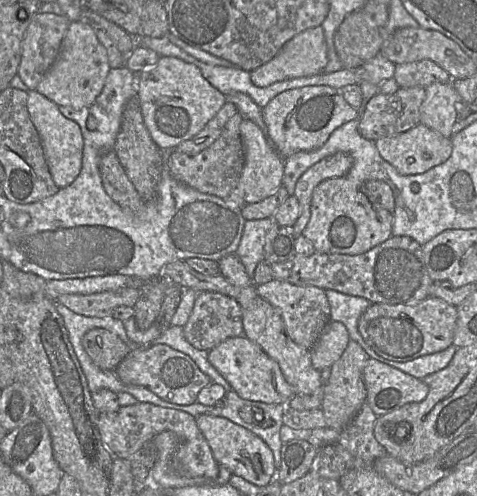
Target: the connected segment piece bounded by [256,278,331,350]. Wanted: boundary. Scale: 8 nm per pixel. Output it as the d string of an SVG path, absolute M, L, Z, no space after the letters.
M274 278L256 288L259 296L279 311L288 336L297 345L310 350L331 321L330 304L325 290L316 286L294 285Z

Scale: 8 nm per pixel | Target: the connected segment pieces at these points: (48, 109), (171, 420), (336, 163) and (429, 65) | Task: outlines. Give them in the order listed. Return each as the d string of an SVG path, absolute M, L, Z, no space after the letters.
M36 90L28 92L27 110L40 136L53 181L60 189L69 186L78 177L82 168L84 141L79 125L65 118L59 111L58 105Z
M137 402L120 407L115 412L98 414L98 429L107 450L114 456L128 458L163 431L172 431L178 438L178 446L172 456L172 469L180 476L188 478L206 478L215 480L219 474L219 465L211 449L196 425L195 417L174 408L160 407L150 403Z
M337 152L308 168L299 178L294 190L300 206L300 214L292 226L294 237L302 235L311 216L311 200L315 187L329 178L345 176L353 164L353 158L345 152Z
M428 59L396 64L393 78L402 88L426 88L435 82L452 82L450 75L443 68Z

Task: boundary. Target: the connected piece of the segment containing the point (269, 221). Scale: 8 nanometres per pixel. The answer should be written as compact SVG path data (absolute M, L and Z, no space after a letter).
M273 217L245 222L244 230L236 254L253 278L255 269L264 258L265 236L273 226Z

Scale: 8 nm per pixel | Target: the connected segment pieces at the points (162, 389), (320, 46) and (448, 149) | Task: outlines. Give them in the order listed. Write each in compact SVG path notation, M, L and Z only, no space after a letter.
M166 344L131 350L114 371L125 385L145 387L161 399L179 405L197 402L200 390L212 383L188 355Z
M323 27L307 29L289 40L278 54L267 63L250 72L252 83L268 87L278 81L321 74L327 65L327 46Z
M418 123L411 129L375 141L380 156L404 175L421 174L445 162L452 152L452 141Z

